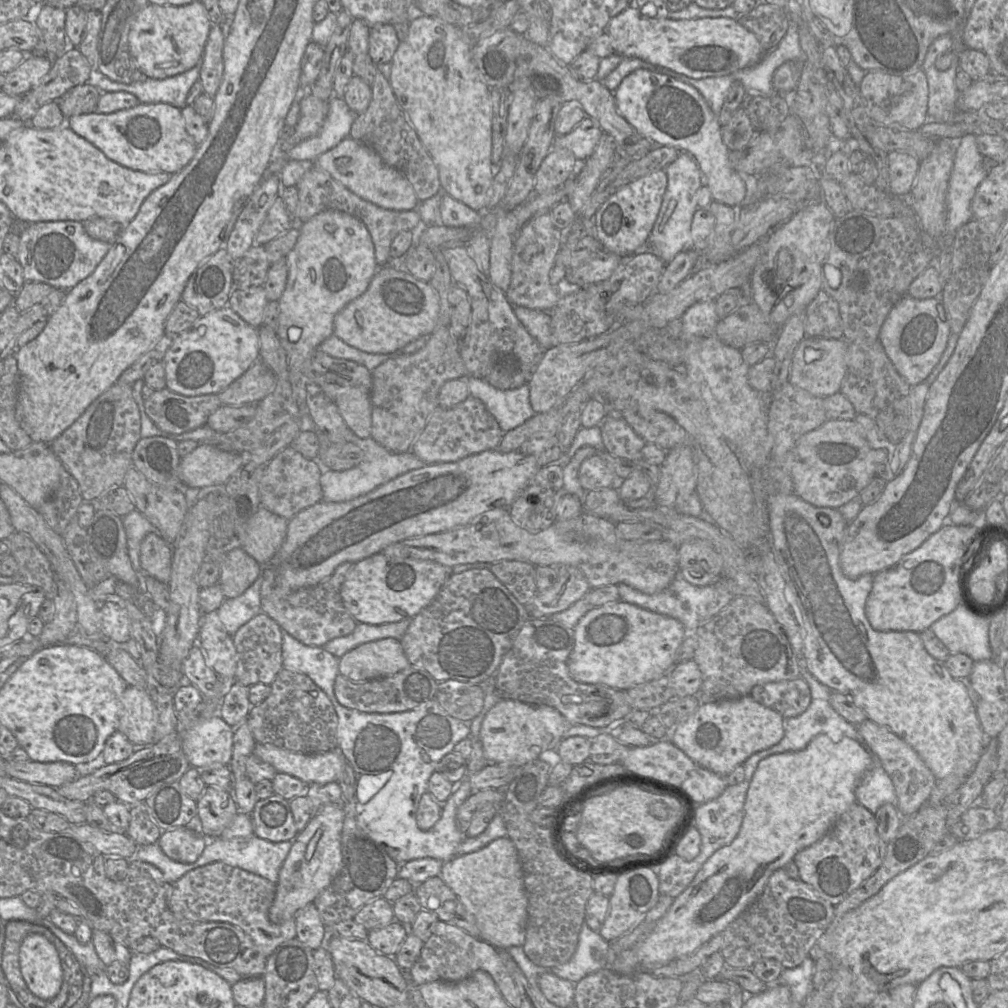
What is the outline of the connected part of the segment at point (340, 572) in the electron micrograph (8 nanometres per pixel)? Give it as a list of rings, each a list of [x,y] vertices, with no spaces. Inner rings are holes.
[[[344,562],[321,583],[281,595],[276,585],[277,566],[264,566],[261,587],[262,612],[275,620],[282,630],[305,645],[323,647],[332,639],[347,636],[354,631],[357,622],[343,606],[341,587],[354,563]]]

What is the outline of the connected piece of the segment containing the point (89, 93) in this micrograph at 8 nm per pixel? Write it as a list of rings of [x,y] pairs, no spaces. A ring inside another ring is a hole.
[[[87,83],[75,86],[61,96],[57,102],[66,118],[73,115],[96,113],[98,100],[103,91]]]

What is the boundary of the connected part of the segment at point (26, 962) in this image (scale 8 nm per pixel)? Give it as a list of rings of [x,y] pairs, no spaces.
[[[31,933],[22,941],[20,970],[29,990],[38,998],[51,1000],[63,982],[63,970],[56,947],[42,934]]]

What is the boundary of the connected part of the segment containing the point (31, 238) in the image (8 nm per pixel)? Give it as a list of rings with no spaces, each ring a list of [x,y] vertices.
[[[80,221],[30,223],[20,234],[18,261],[27,282],[42,282],[68,291],[87,278],[105,257],[112,244],[91,238]]]

